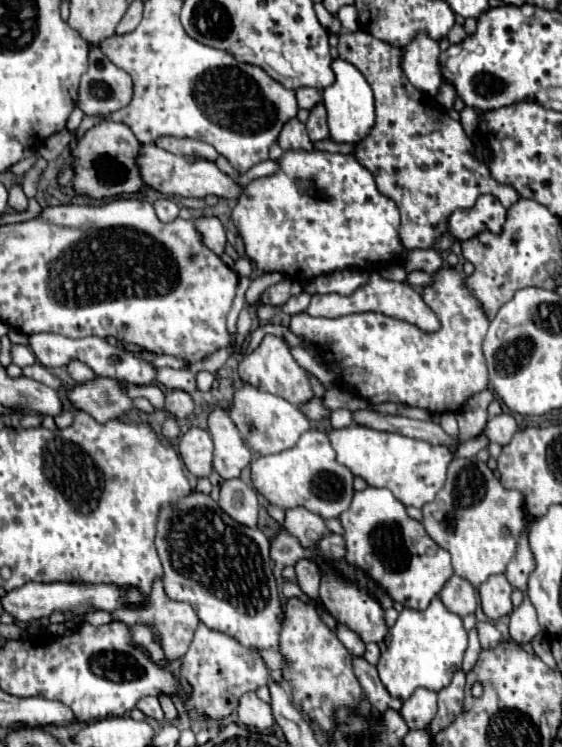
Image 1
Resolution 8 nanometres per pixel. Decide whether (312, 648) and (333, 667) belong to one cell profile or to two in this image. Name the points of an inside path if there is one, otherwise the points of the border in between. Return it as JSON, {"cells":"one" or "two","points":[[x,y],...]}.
{"cells":"one","points":[[322,657]]}

